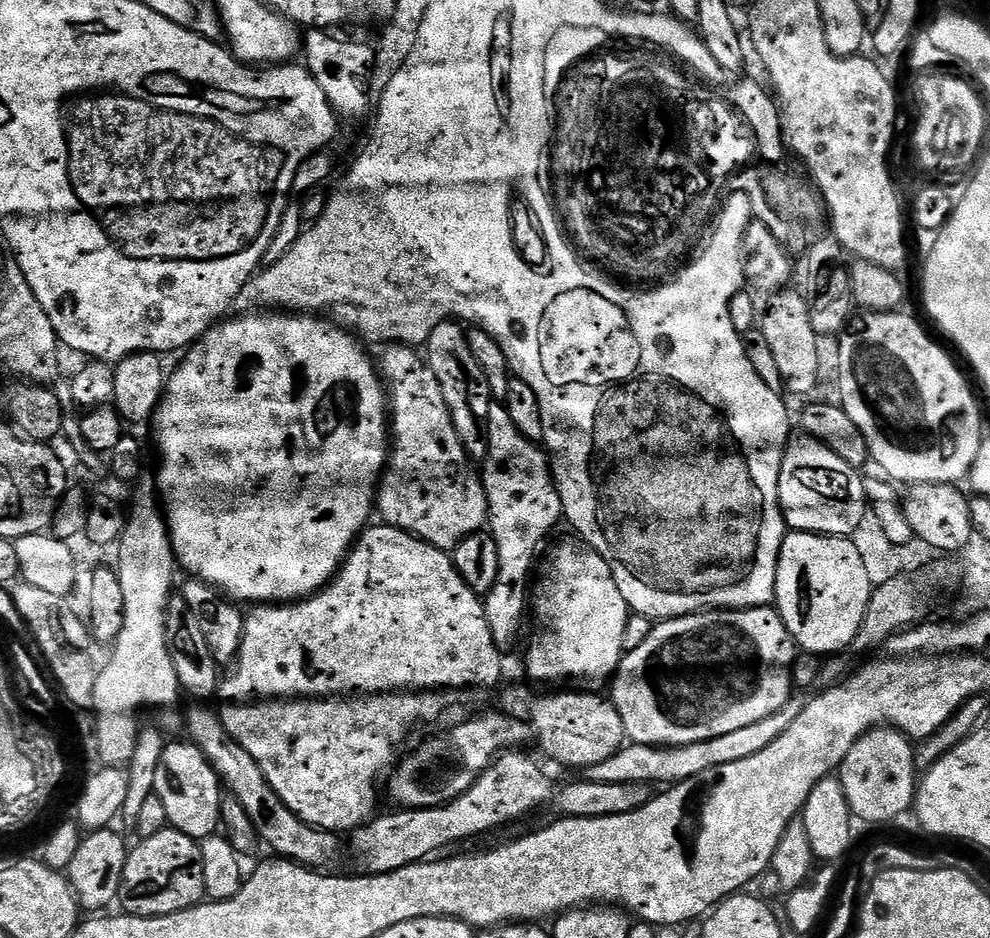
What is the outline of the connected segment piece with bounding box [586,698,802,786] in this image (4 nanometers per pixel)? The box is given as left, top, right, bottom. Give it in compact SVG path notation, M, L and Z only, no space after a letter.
M793 698L786 706L782 706L782 710L770 714L770 718L762 718L762 722L754 722L754 726L742 726L731 734L722 734L722 738L706 738L706 742L675 746L629 743L610 758L606 758L606 762L598 762L593 768L587 769L587 779L594 782L671 786L694 778L698 774L706 774L706 770L714 770L714 766L742 762L742 758L750 758L758 754L758 750L766 750L766 746L770 746L770 742L777 740L786 730L786 726L790 726L790 722L798 718L802 707L801 701L798 700Z

